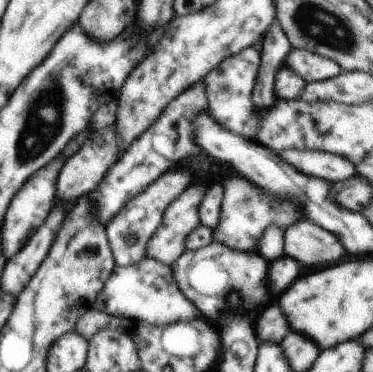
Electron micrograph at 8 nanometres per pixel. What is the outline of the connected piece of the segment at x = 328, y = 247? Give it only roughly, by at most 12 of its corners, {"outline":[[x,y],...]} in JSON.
{"outline":[[307,219],[285,231],[285,253],[303,265],[345,257],[339,239]]}

